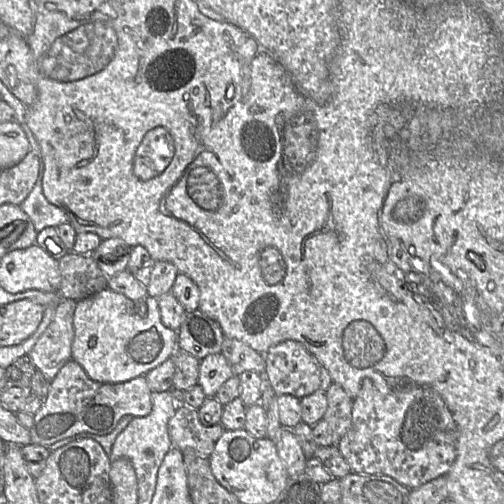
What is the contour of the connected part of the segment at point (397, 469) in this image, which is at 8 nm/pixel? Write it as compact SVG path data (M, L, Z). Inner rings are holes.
M366 379L353 400L351 424L338 448L352 472L384 474L415 489L449 471L457 455L457 438L457 424L434 389L380 389Z

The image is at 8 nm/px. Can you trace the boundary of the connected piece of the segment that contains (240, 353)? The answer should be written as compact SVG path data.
M224 337L221 345L221 353L231 365L235 374L240 374L244 371L254 371L264 376L264 355L244 342Z

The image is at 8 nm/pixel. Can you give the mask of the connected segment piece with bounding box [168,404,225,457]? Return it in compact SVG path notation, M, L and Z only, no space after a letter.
M178 404L168 422L168 433L173 444L181 451L192 449L201 456L209 457L218 439L225 431L219 423L205 426L199 420L198 409Z

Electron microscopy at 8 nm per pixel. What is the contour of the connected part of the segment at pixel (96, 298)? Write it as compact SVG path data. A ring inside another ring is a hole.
M106 287L77 301L73 327L72 360L80 364L87 375L97 382L120 383L145 375L170 358L177 348L177 331L166 327L161 322L158 299L149 295L143 301L133 301Z

